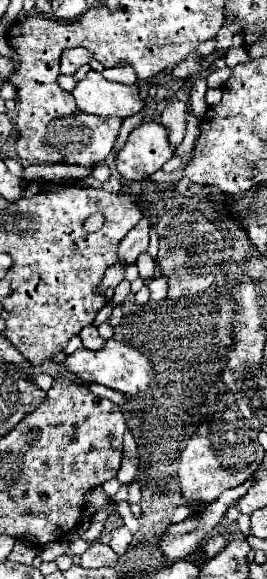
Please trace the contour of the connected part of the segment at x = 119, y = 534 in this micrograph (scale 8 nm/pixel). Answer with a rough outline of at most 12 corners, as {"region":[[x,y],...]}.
{"region":[[117,529],[111,549],[123,555],[131,545],[133,535],[127,529]]}

